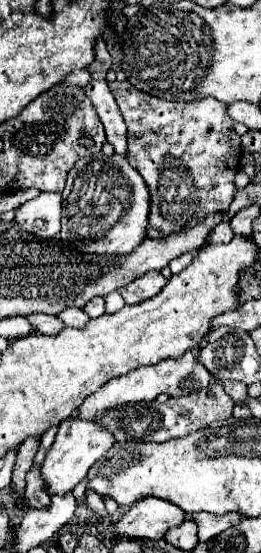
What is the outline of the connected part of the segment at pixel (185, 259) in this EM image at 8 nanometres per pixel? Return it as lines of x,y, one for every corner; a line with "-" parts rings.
183,253
181,257
175,257
171,263
169,263
169,267
171,267
171,271
173,271
173,275
177,275
177,273
181,273
189,263
191,263
191,259
193,259
193,255
189,255
189,253

